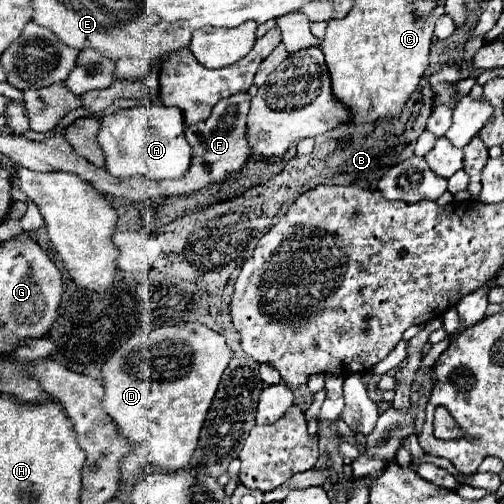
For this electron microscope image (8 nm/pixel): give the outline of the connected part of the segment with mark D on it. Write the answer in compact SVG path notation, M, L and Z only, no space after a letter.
M184 323L184 325L162 325L152 331L142 331L128 339L104 365L102 381L106 395L102 407L114 419L122 435L136 443L136 449L122 461L122 487L132 485L142 475L152 469L160 471L178 471L188 465L196 445L198 435L206 417L206 411L216 395L220 377L232 359L222 335L204 327L202 323Z

